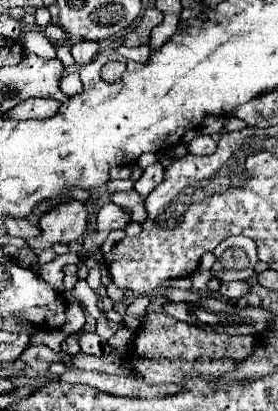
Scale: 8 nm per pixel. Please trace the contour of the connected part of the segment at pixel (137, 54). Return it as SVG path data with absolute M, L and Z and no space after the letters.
M144 43L140 47L132 47L132 49L120 45L118 53L124 55L124 57L128 57L128 59L132 59L132 61L136 61L136 63L146 63L148 55L150 55L150 43Z

